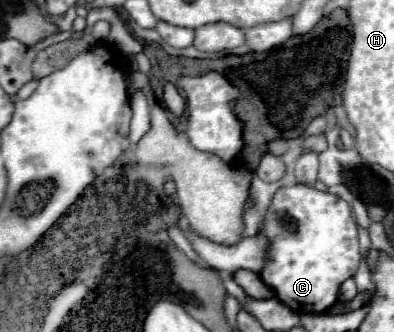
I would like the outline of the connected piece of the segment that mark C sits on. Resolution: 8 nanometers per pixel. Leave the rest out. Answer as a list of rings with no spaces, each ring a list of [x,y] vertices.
[[[305,185],[281,187],[261,229],[271,241],[271,261],[261,271],[261,279],[297,313],[325,313],[337,301],[341,283],[353,277],[361,263],[357,221],[351,207],[327,191]]]

